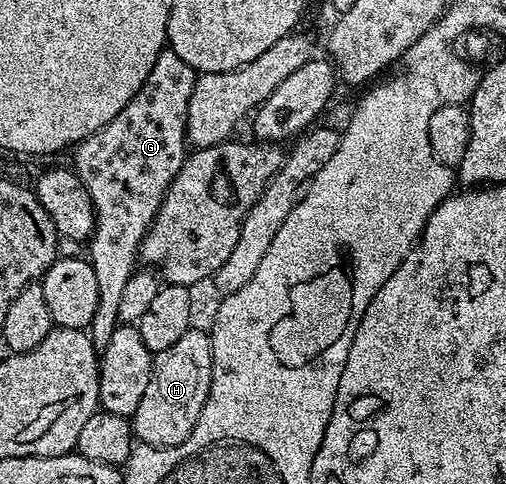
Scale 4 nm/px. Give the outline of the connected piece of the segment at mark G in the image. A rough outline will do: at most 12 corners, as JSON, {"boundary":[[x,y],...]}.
{"boundary":[[159,52],[73,149],[94,207],[99,352],[187,158],[194,68]]}

